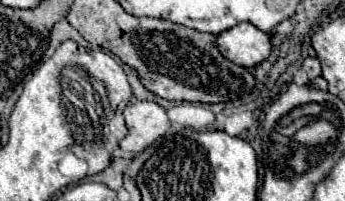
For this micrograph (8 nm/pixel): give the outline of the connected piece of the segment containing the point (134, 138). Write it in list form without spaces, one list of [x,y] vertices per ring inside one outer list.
[[[133,101],[123,111],[127,123],[127,137],[119,141],[119,147],[129,153],[139,153],[155,139],[163,137],[169,129],[169,119],[165,109],[151,101]]]

